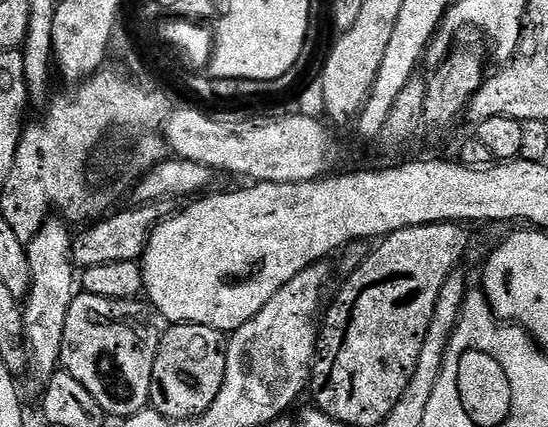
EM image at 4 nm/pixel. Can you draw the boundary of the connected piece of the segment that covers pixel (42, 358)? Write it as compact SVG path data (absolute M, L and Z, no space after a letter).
M57 219L46 220L45 226L37 232L35 239L27 242L25 254L31 267L29 291L23 301L25 319L25 347L29 350L27 378L29 389L36 395L44 394L54 373L61 363L61 343L63 327L67 321L67 311L75 296L75 266L69 256L71 232L64 222Z

